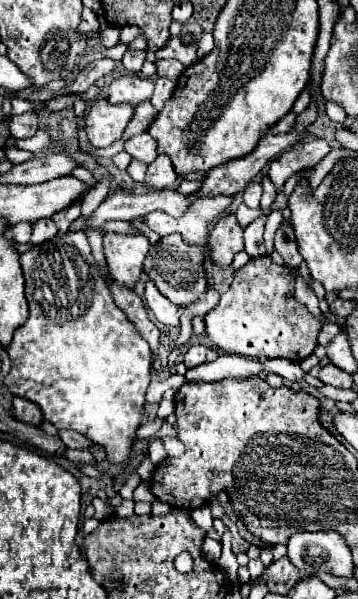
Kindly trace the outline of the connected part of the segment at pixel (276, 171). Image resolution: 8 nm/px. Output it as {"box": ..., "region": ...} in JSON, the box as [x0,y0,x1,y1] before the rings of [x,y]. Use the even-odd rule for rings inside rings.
{"box":[268,139,332,191],"region":[[[312,139],[308,143],[298,143],[270,163],[268,177],[276,185],[276,189],[282,191],[288,177],[292,177],[296,171],[320,163],[330,153],[330,149],[332,147],[326,139]]]}

